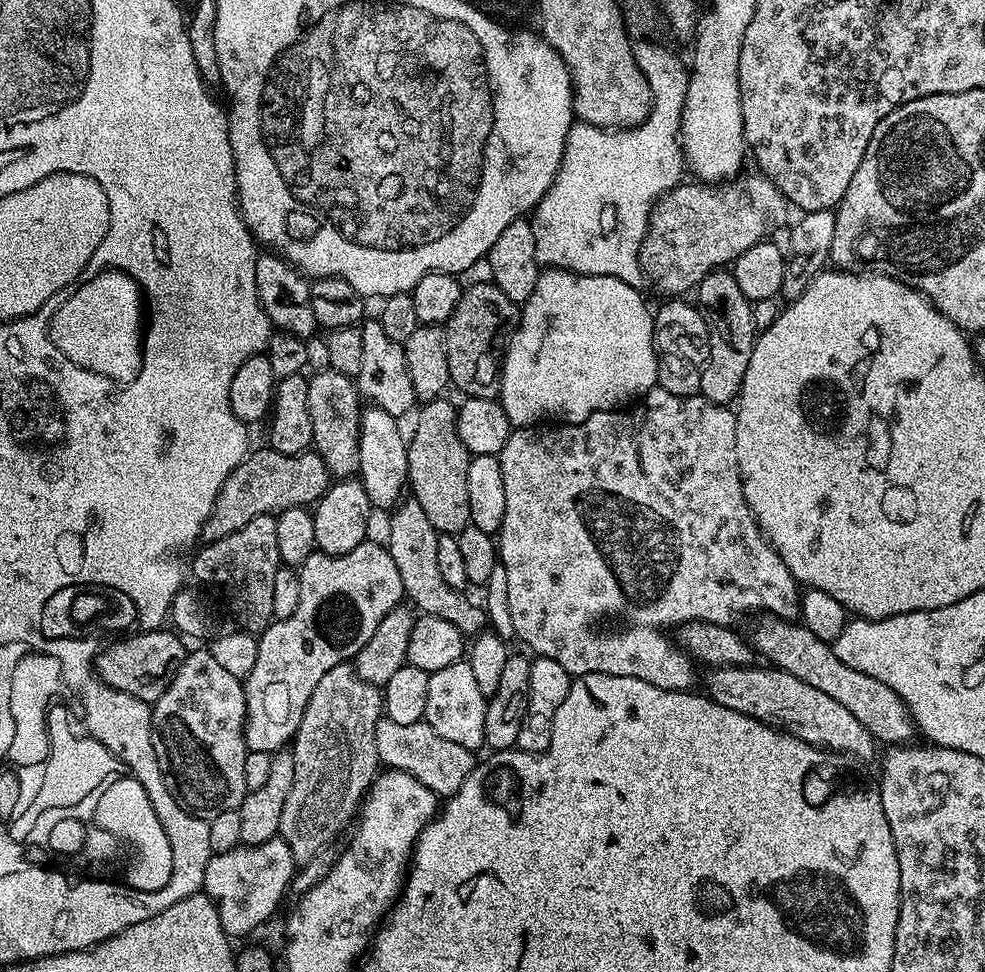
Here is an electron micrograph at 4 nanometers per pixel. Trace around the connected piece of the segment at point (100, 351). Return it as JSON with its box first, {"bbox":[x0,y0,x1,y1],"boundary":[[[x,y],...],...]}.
{"bbox":[48,270,146,386],"boundary":[[[115,270],[97,272],[87,278],[77,292],[69,291],[51,313],[48,336],[70,362],[110,378],[117,386],[134,382],[144,365],[142,321],[146,312],[140,309],[140,285],[133,276]]]}

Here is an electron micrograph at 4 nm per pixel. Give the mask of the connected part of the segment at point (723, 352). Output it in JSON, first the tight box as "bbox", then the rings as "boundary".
{"bbox":[695,270,758,406],"boundary":[[[717,270],[702,278],[695,296],[695,303],[708,327],[708,363],[702,370],[699,395],[715,404],[728,406],[740,395],[752,347],[756,345],[758,327],[752,317],[754,304],[738,290],[738,282],[728,270]]]}

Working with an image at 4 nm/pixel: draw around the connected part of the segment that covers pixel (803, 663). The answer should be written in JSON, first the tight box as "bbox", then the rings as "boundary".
{"bbox":[750,615,914,746],"boundary":[[[761,615],[760,620],[752,628],[750,643],[757,657],[765,656],[767,663],[774,668],[781,668],[786,674],[794,674],[794,678],[802,678],[802,682],[822,690],[822,694],[834,698],[841,706],[846,706],[877,742],[884,746],[907,744],[913,739],[914,725],[908,708],[886,686],[886,682],[878,682],[878,678],[870,678],[870,674],[862,674],[862,670],[854,670],[854,666],[846,666],[838,654],[834,654],[831,643],[814,634],[802,622],[784,620],[780,616]]]}

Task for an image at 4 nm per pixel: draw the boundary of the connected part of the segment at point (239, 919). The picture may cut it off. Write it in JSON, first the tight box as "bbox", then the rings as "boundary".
{"bbox":[202,839,298,938],"boundary":[[[282,839],[235,847],[229,852],[217,851],[212,855],[206,866],[202,889],[214,902],[224,931],[232,938],[262,927],[275,914],[298,868],[296,859],[290,854],[290,846]]]}

